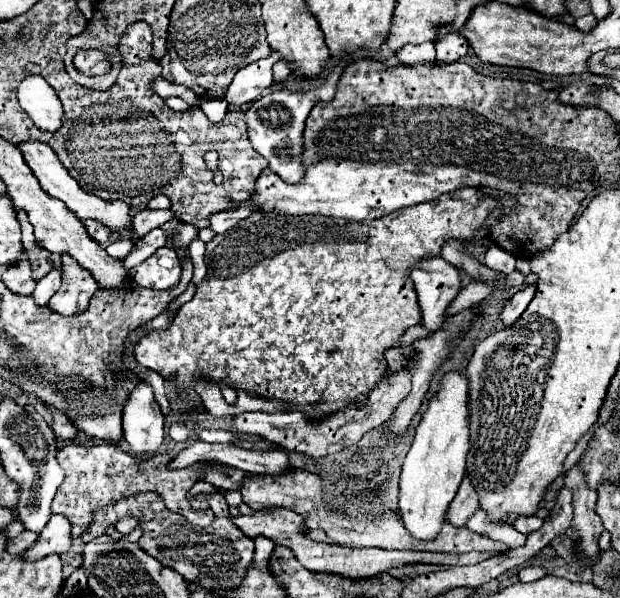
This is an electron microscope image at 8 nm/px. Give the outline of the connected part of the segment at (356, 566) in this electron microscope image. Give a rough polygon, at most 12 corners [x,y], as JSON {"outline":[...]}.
{"outline":[[285,507],[229,515],[247,537],[289,547],[309,571],[351,579],[411,563],[475,565],[499,553],[349,549],[315,543]]}

